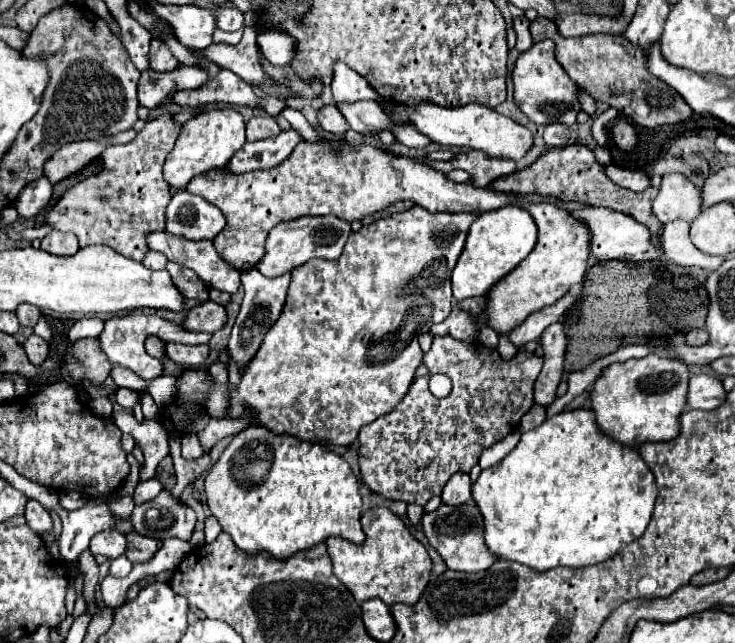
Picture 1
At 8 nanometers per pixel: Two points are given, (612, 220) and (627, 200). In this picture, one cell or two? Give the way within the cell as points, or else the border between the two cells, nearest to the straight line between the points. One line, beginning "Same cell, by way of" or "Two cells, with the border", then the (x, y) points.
Two cells, with the border (590, 206), (607, 207), (608, 209), (614, 209), (614, 211), (631, 215), (640, 223), (646, 224), (653, 233)

